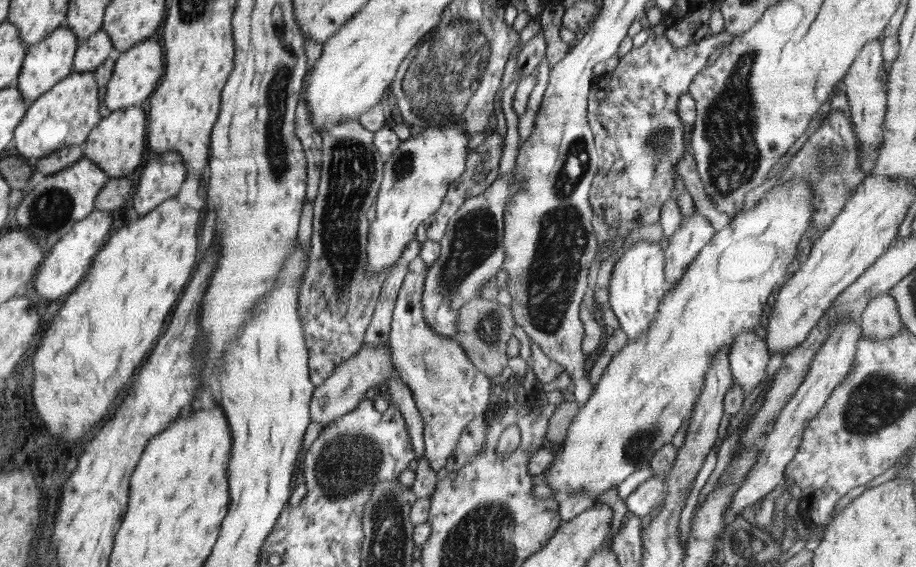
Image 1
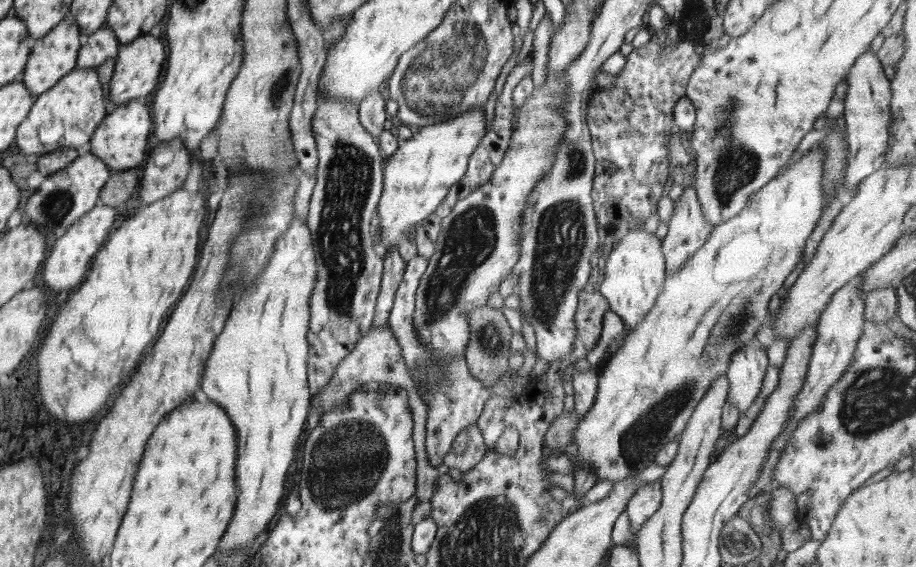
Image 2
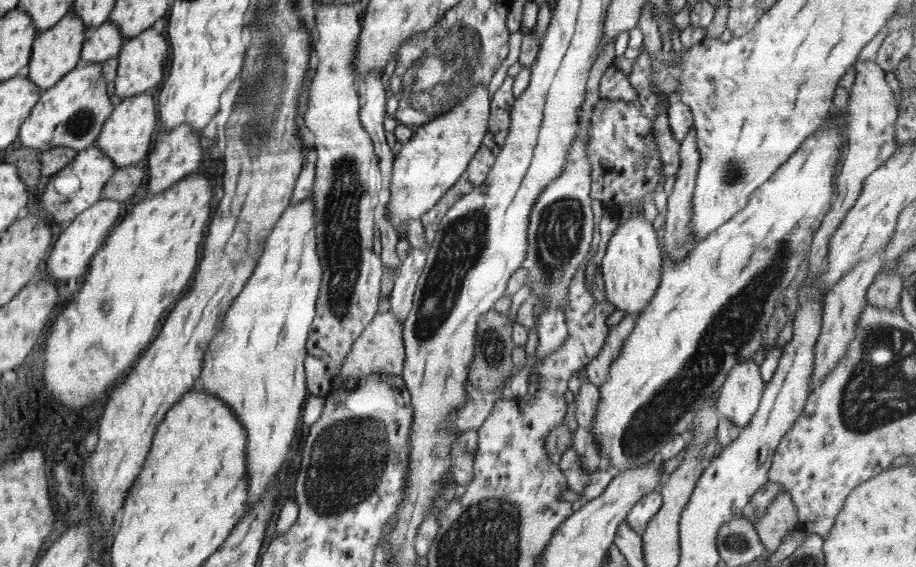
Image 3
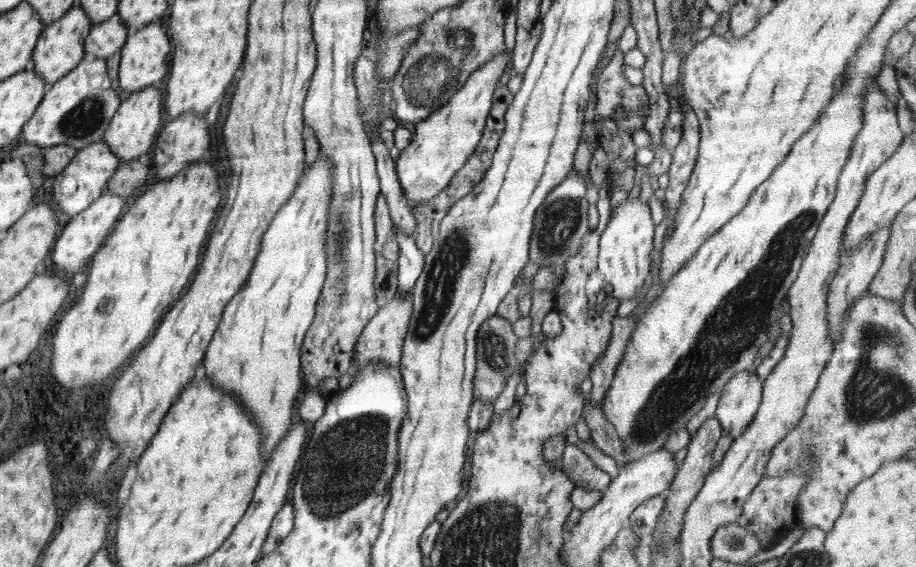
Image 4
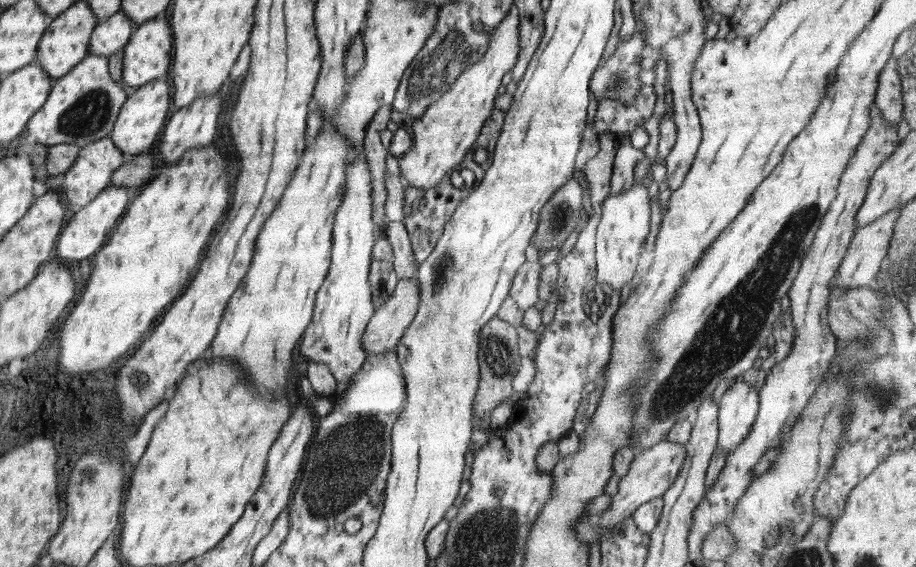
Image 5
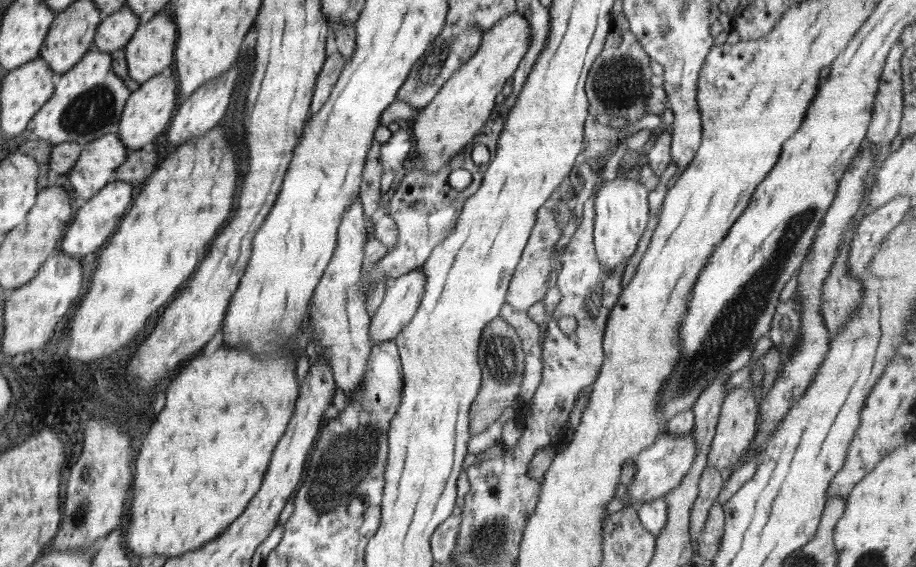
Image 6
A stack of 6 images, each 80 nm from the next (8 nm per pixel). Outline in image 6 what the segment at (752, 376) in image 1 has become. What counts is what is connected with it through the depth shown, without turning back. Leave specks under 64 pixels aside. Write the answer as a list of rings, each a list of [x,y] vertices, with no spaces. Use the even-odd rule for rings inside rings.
[[[743,387],[730,390],[728,397],[722,403],[715,435],[710,445],[710,452],[707,456],[708,469],[716,469],[724,475],[729,475],[734,465],[742,464],[757,433],[758,413],[759,408],[751,390]]]

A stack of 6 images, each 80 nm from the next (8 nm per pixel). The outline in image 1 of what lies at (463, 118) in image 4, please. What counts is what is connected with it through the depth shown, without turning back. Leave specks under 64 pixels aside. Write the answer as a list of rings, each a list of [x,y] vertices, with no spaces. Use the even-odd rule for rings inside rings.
[[[447,125],[446,128],[428,128],[422,134],[416,134],[401,141],[400,146],[394,150],[390,156],[386,156],[383,165],[383,179],[377,196],[376,219],[369,226],[367,236],[367,277],[388,271],[388,269],[398,260],[404,247],[412,239],[416,238],[416,228],[428,217],[432,216],[442,204],[448,186],[458,180],[466,170],[468,153],[468,140],[462,125]]]

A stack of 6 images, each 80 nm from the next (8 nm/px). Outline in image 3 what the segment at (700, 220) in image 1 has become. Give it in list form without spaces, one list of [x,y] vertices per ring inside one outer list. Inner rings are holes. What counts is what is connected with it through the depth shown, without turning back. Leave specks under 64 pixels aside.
[[[694,125],[690,132],[679,142],[679,167],[675,175],[675,182],[667,198],[667,211],[665,214],[665,234],[661,246],[668,252],[668,259],[676,262],[684,260],[689,252],[698,244],[691,232],[692,193],[695,187],[700,157]]]

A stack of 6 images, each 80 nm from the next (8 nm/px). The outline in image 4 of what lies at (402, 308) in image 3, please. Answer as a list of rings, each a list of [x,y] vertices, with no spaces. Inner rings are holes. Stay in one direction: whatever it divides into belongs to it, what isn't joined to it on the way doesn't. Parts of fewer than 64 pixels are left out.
[[[395,229],[398,243],[398,293],[403,297],[412,294],[417,278],[424,268],[425,256],[416,241],[402,229]]]

